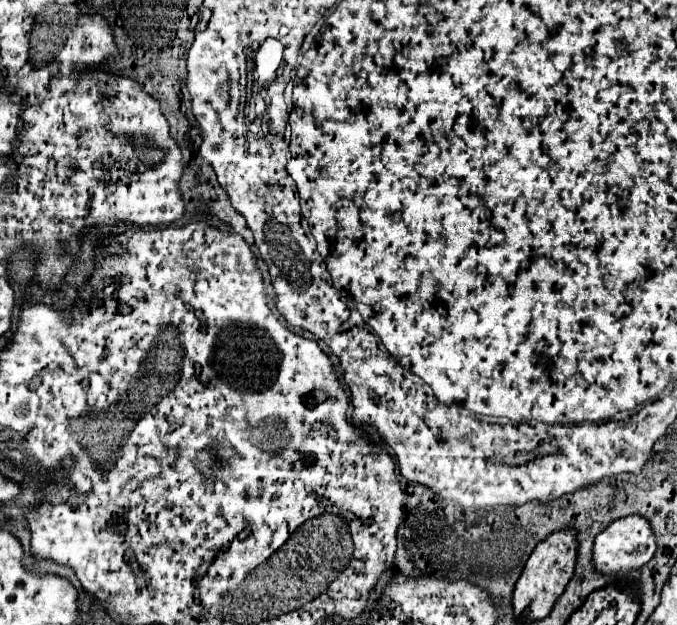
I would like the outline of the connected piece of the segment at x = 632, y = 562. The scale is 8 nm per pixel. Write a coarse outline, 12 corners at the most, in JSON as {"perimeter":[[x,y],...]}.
{"perimeter":[[628,515],[594,541],[594,567],[626,575],[656,553],[650,521]]}

